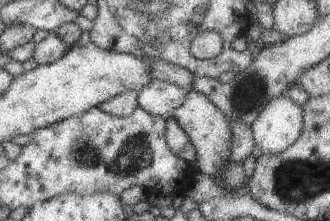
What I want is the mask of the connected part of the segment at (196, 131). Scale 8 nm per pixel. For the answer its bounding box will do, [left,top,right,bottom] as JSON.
[170,90,246,191]

